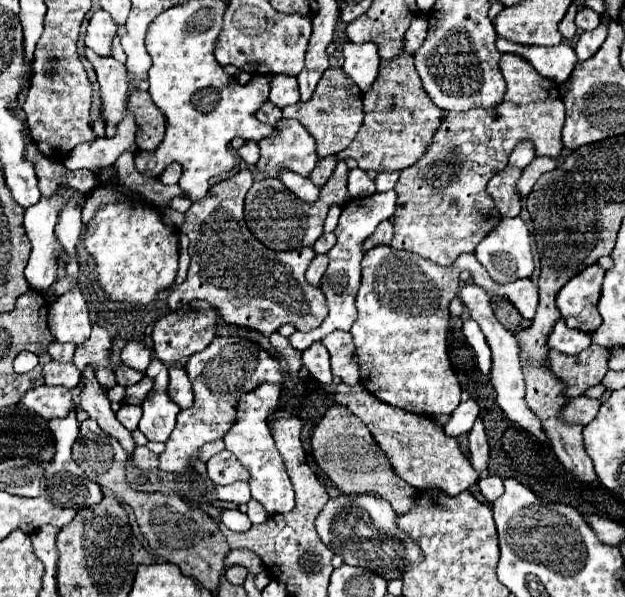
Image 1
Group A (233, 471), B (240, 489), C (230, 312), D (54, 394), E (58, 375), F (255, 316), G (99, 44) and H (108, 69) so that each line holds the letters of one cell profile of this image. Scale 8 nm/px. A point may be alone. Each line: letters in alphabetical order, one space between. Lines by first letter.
A
B
C F
D
E
G
H

